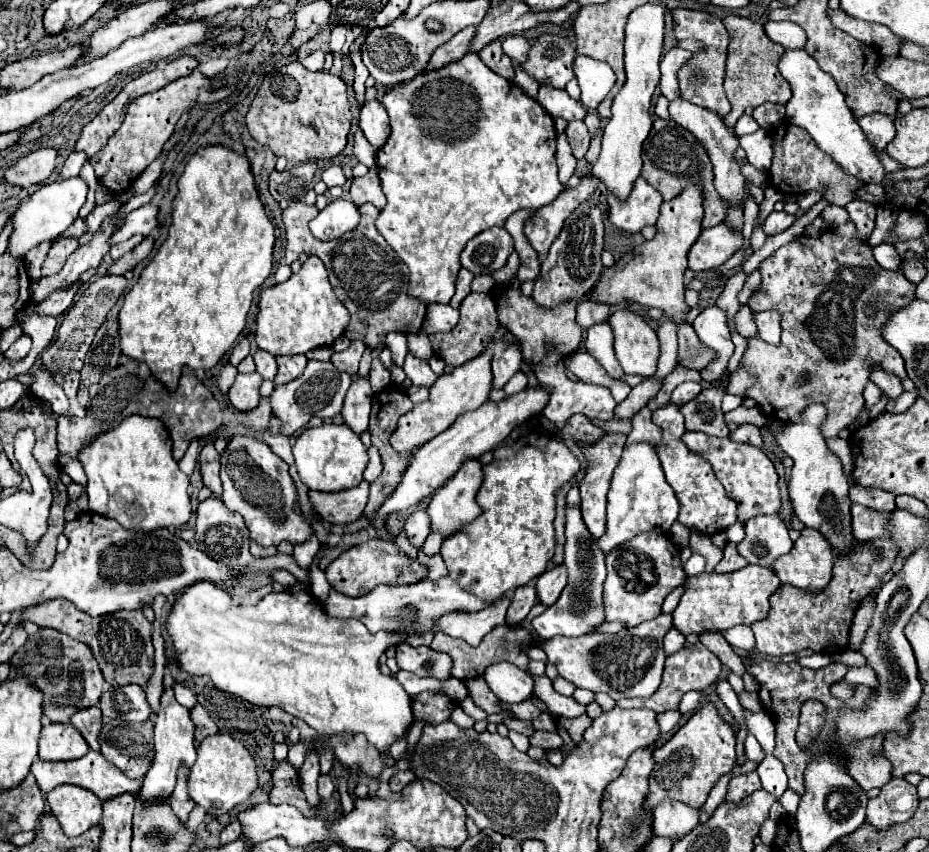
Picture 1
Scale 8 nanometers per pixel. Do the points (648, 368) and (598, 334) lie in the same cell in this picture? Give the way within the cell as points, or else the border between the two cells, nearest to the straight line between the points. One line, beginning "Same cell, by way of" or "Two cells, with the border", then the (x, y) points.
Two cells, with the border (607, 322), (610, 325), (615, 357), (619, 360), (626, 374)

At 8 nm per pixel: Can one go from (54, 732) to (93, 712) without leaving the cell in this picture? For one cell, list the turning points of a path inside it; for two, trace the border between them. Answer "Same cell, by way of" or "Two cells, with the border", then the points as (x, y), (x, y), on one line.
Two cells, with the border (70, 723), (83, 735), (83, 739), (87, 741), (90, 748)

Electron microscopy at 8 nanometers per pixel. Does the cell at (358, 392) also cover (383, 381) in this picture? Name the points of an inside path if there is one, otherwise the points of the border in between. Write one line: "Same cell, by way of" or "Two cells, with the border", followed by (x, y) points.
Two cells, with the border (373, 360), (372, 367), (370, 368), (368, 374), (368, 382), (370, 383), (370, 386), (372, 387), (374, 394)

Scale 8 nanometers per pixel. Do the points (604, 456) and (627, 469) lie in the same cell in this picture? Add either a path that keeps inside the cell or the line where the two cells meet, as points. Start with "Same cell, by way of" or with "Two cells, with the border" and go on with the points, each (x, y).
Two cells, with the border (597, 540), (606, 531), (607, 495), (611, 486), (611, 479), (615, 474), (617, 465), (619, 465), (625, 447)

